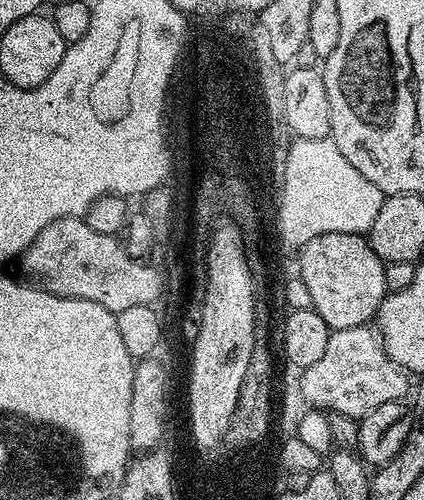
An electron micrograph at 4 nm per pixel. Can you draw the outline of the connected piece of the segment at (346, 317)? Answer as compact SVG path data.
M355 232L319 234L303 246L299 257L304 267L304 273L299 278L307 286L307 290L311 290L312 309L319 314L319 318L323 318L323 322L327 322L331 330L360 328L368 325L376 317L377 309L387 295L385 264L371 250L364 235Z

